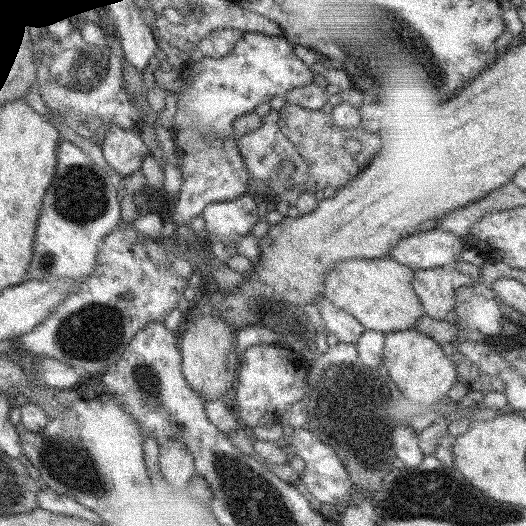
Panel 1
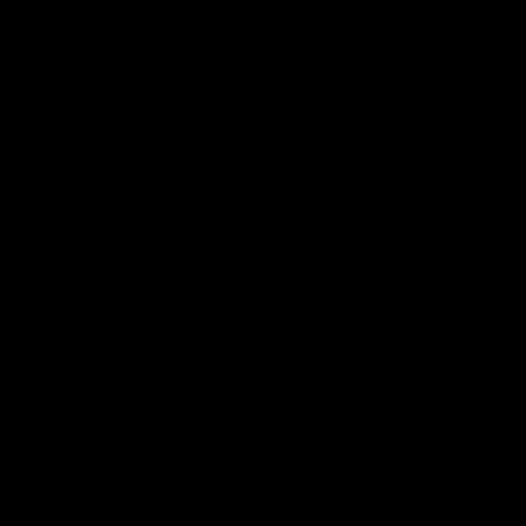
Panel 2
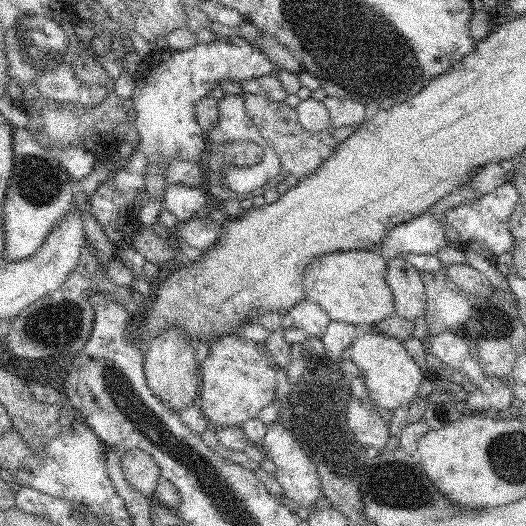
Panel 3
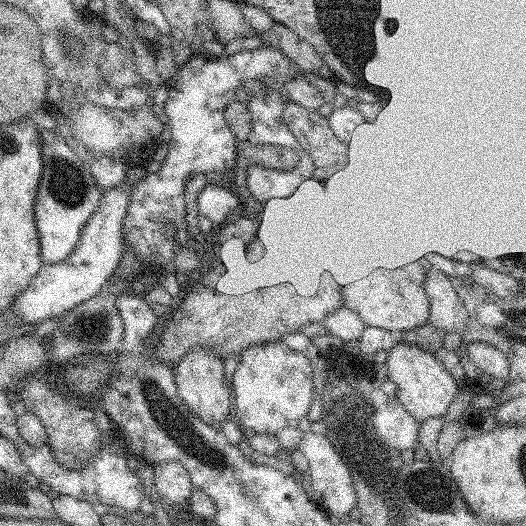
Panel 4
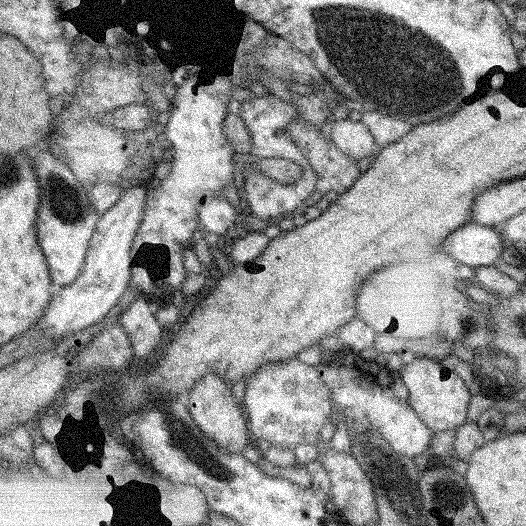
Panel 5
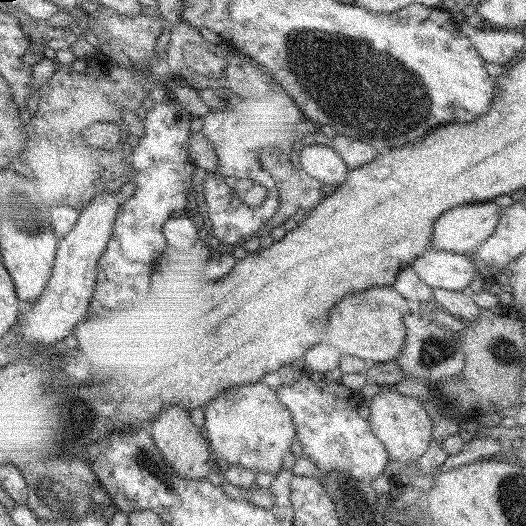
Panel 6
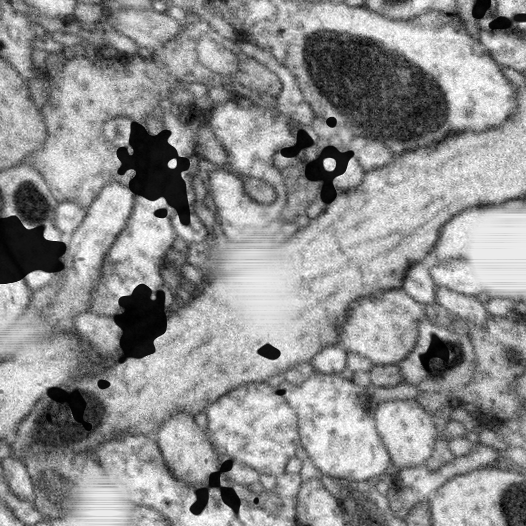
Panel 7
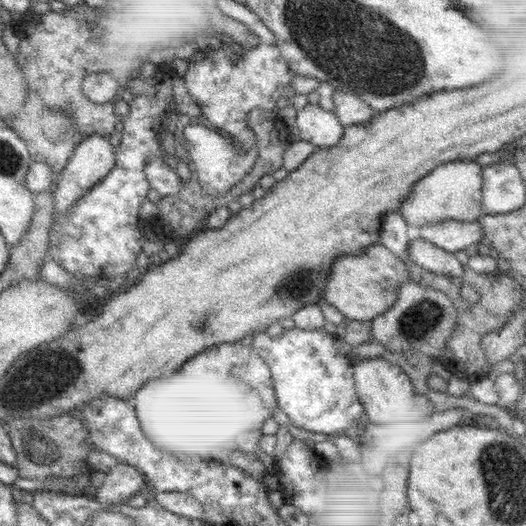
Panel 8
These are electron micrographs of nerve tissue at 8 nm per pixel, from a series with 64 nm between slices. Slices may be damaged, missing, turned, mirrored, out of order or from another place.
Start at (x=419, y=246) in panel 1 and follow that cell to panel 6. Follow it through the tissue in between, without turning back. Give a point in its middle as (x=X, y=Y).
(x=451, y=272)

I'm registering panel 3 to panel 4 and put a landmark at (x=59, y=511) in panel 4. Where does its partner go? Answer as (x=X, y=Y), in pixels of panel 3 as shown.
(x=25, y=505)

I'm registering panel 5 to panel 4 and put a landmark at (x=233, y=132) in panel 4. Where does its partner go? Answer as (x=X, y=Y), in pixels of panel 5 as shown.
(x=235, y=148)

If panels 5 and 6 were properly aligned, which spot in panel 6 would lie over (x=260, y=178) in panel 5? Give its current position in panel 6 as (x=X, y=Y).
(x=227, y=199)

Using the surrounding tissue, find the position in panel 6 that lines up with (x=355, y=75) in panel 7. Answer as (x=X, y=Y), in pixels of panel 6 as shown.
(x=340, y=74)

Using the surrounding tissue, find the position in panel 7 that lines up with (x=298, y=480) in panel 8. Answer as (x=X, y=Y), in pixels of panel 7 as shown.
(x=319, y=524)

